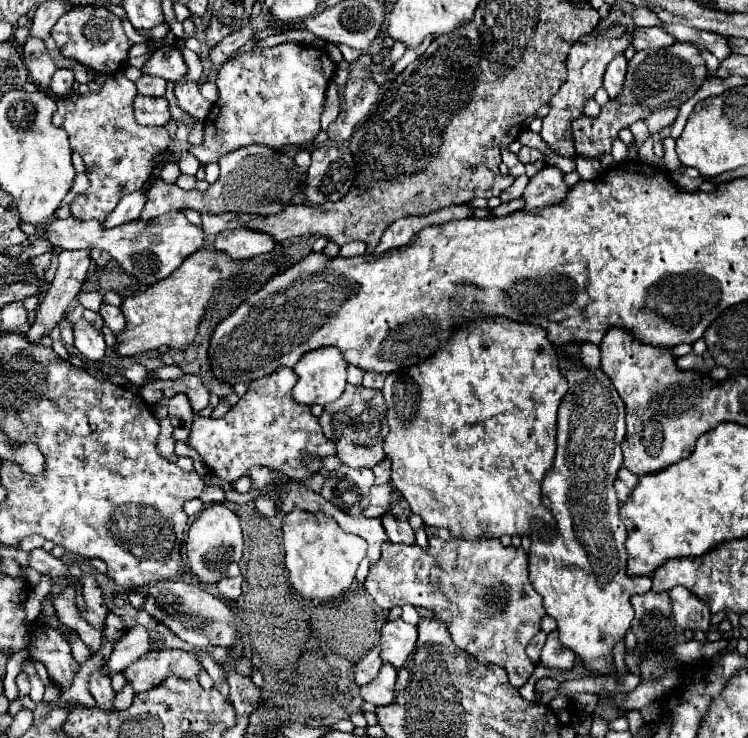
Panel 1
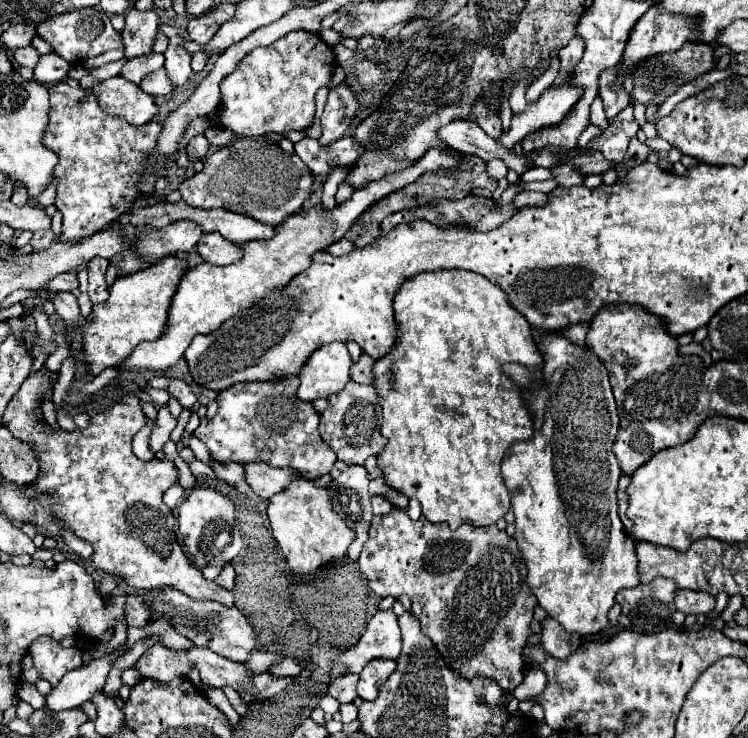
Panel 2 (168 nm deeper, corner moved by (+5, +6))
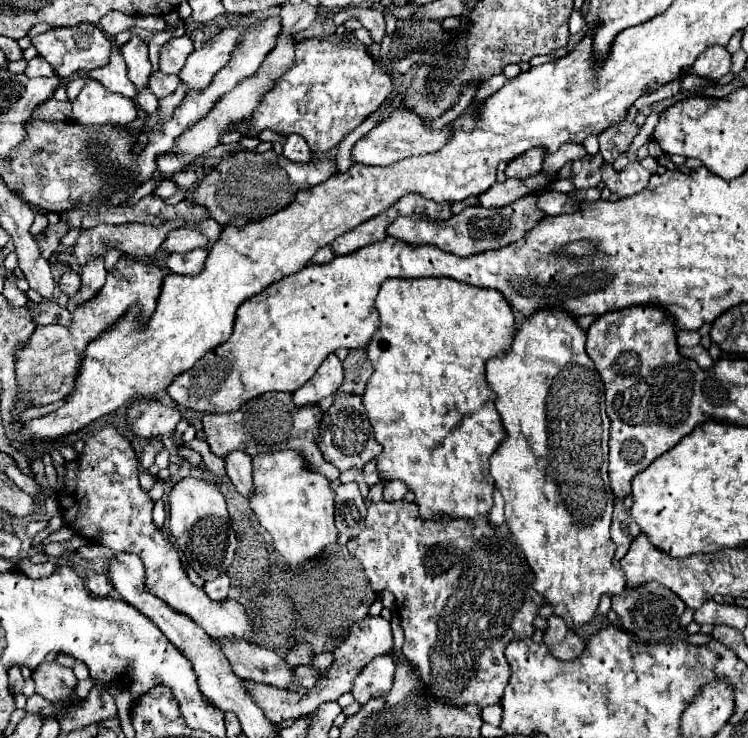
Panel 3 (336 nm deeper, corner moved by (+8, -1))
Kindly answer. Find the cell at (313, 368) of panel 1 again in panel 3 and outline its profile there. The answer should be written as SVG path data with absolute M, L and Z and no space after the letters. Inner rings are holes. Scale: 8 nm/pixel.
M331 354L323 360L315 376L305 386L293 392L293 402L295 406L317 404L321 398L335 394L341 382L343 382L343 362L335 354Z

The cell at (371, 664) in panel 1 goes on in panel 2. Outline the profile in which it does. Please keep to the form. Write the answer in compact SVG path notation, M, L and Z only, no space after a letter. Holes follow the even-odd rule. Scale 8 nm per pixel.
M344 675L328 685L328 695L332 695L340 703L352 703L356 697L358 675Z

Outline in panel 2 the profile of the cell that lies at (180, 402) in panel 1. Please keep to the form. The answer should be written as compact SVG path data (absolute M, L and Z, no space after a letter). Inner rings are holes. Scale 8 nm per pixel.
M160 407L156 423L154 423L154 429L150 433L150 441L148 441L148 445L150 445L150 449L154 453L162 451L162 447L170 439L170 433L172 433L174 427L176 427L176 419L170 415L168 407Z

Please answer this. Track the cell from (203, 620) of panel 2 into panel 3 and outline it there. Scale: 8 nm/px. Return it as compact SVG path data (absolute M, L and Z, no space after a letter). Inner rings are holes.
M215 638L227 660L231 660L231 670L243 680L255 680L271 684L277 688L287 688L293 682L293 668L285 664L273 650L253 644L249 640L219 640Z

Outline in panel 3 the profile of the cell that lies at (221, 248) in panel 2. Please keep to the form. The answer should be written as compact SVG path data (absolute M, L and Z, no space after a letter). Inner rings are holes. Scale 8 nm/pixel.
M197 248L197 250L191 250L187 254L169 254L167 256L167 266L175 274L195 276L195 274L199 274L203 270L207 254L209 254L209 250L205 250L205 248Z

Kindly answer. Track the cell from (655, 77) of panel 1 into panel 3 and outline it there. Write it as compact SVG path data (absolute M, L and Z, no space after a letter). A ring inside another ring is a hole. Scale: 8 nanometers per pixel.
M711 46L697 58L695 66L691 66L691 68L687 68L687 72L683 72L683 76L697 74L701 78L719 80L721 76L725 76L729 72L729 58L731 58L731 54L723 46Z

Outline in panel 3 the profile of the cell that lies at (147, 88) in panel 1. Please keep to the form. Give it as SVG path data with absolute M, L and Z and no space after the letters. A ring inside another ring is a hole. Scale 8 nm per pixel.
M155 72L149 78L149 90L157 96L157 98L165 98L169 94L175 92L175 76L167 76L163 72Z

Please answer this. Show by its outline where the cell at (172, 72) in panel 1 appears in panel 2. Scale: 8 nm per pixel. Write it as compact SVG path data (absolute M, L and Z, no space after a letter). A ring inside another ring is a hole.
M152 53L150 57L136 57L136 59L128 59L120 71L120 75L126 79L126 81L132 81L134 85L140 85L140 81L160 69L164 65L164 55L162 53Z

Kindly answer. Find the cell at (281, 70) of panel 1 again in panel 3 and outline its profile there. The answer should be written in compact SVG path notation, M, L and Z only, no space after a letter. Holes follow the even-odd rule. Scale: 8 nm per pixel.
M305 38L295 42L295 50L297 54L293 68L287 68L287 72L279 78L279 84L275 84L275 88L271 88L271 92L263 96L259 108L255 110L255 116L247 120L247 124L233 124L231 130L251 138L259 136L265 128L285 136L299 134L307 140L313 152L325 152L335 148L351 130L355 130L369 114L373 114L385 102L389 92L393 90L393 78L375 64L367 48L359 42L349 42L343 46L343 40Z

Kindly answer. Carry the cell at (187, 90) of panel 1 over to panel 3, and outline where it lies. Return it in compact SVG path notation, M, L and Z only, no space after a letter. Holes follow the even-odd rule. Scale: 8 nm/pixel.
M189 36L169 40L167 44L161 46L161 54L159 54L161 72L179 74L191 52L193 52L193 40L189 40Z

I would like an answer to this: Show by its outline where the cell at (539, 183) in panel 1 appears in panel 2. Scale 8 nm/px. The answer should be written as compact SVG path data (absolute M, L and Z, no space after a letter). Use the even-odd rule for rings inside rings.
M560 165L558 169L552 169L554 173L554 179L558 181L558 185L568 185L568 187L574 187L574 185L582 185L584 183L584 175L578 173L572 165Z

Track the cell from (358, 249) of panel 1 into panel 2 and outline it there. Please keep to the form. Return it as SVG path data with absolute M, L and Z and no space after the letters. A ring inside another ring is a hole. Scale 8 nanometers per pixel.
M340 239L340 241L336 241L336 243L332 243L332 245L326 247L326 251L330 255L346 255L352 249L354 249L354 245L350 245L350 241L346 241L346 239Z

